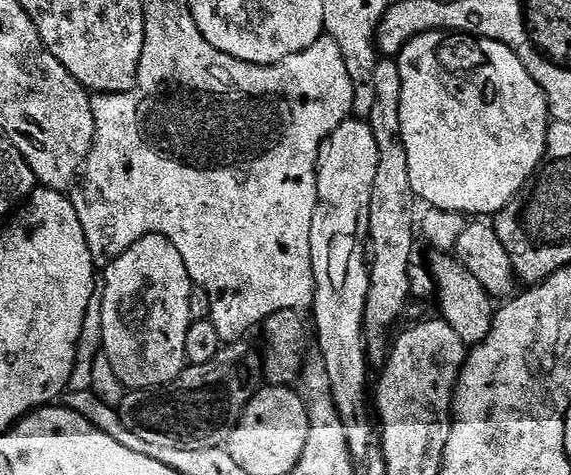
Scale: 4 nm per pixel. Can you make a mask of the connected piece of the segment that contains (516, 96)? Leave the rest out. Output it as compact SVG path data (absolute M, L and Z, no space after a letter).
M434 30L411 38L409 44L405 44L399 51L397 61L401 68L401 136L405 144L405 156L409 156L409 184L413 184L416 199L420 203L428 202L427 206L436 210L448 210L450 213L466 216L494 216L504 210L514 198L520 197L521 191L538 170L543 154L547 151L549 111L547 98L537 80L529 76L525 64L521 64L518 56L505 44L487 42L484 45L480 39L462 32Z

